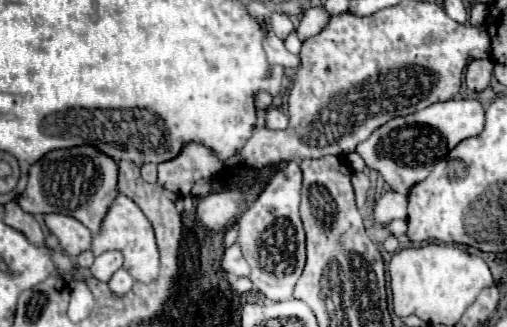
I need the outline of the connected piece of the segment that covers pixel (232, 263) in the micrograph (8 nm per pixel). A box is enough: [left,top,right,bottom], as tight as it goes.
[221,244,250,284]

